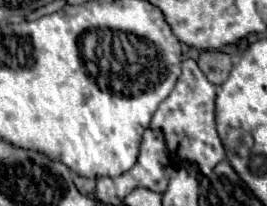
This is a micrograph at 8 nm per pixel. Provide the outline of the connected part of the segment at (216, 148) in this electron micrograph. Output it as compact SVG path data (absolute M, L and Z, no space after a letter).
M186 58L182 62L182 74L172 94L158 106L150 122L152 130L160 130L164 134L166 148L174 164L184 164L188 160L202 174L210 174L214 166L226 158L224 146L216 132L214 100L216 100L216 86L208 82L208 78L202 74L202 70L192 58Z

